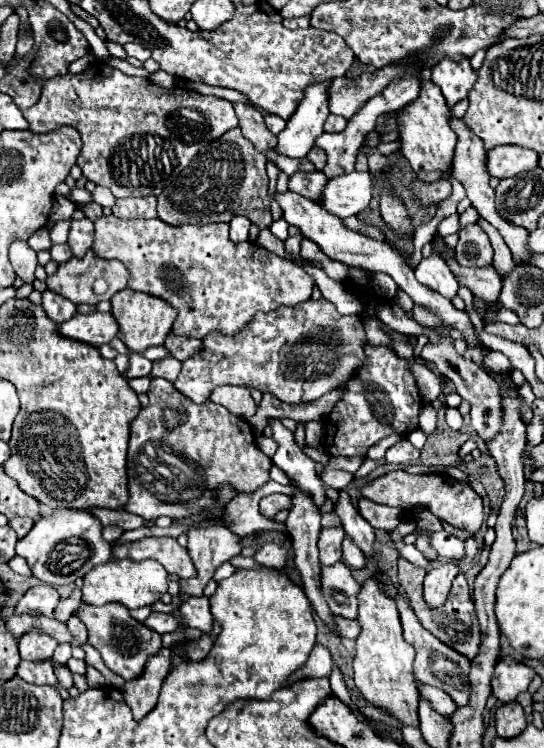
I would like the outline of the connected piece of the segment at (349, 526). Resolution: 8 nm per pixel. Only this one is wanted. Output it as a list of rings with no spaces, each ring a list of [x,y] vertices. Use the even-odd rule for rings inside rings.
[[[340,492],[340,502],[334,508],[334,512],[340,516],[342,528],[360,546],[364,556],[366,558],[374,558],[376,556],[376,550],[374,550],[374,528],[358,514],[358,510],[352,506],[350,496],[346,492]]]

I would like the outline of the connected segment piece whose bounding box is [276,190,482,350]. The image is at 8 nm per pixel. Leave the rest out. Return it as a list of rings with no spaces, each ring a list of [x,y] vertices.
[[[286,192],[286,194],[276,194],[276,200],[284,212],[284,220],[290,224],[290,226],[296,226],[300,230],[300,234],[306,238],[306,240],[312,240],[330,260],[338,260],[342,264],[348,264],[348,266],[356,266],[356,268],[362,268],[362,270],[368,270],[372,274],[376,272],[384,272],[388,274],[396,284],[398,288],[402,288],[412,300],[414,304],[418,306],[426,306],[430,308],[432,312],[436,312],[444,322],[448,324],[454,324],[458,330],[462,330],[466,334],[466,342],[468,346],[476,346],[482,350],[482,342],[476,340],[474,336],[474,326],[468,318],[468,314],[464,310],[456,310],[452,306],[452,302],[444,296],[440,296],[438,292],[430,290],[428,286],[420,284],[416,278],[414,278],[414,272],[412,268],[408,268],[408,264],[404,262],[404,258],[388,244],[388,242],[382,242],[382,240],[374,240],[374,238],[368,238],[364,236],[362,232],[358,230],[350,230],[348,226],[342,224],[342,220],[338,216],[332,216],[330,212],[324,212],[324,208],[320,208],[318,204],[306,200],[304,196],[298,196],[296,192]]]

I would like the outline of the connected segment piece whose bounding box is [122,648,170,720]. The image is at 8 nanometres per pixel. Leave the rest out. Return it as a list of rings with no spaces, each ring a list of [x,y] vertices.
[[[162,648],[152,656],[144,668],[144,674],[122,686],[122,696],[128,702],[134,720],[142,720],[158,702],[158,694],[164,678],[170,672],[170,650]]]

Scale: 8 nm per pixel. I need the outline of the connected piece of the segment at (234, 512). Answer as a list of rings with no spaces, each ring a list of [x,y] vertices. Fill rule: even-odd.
[[[268,482],[268,486],[264,486],[262,490],[258,490],[254,496],[250,494],[238,494],[228,502],[228,510],[222,516],[228,522],[228,528],[234,530],[238,536],[250,536],[252,532],[258,531],[278,531],[287,534],[287,528],[284,523],[268,522],[268,518],[264,518],[258,510],[258,502],[260,496],[268,496],[268,494],[286,494],[289,497],[293,492],[288,486],[280,486],[276,482]]]

